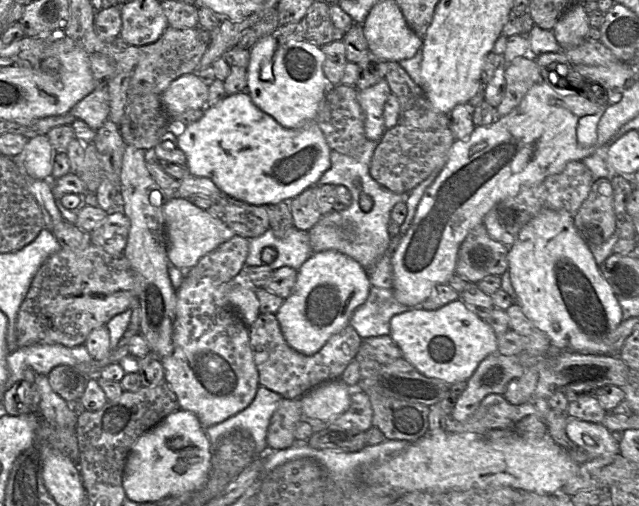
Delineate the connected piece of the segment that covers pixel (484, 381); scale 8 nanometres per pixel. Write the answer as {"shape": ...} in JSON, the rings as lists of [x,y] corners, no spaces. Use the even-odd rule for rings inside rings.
{"shape":[[[499,352],[489,355],[466,381],[467,387],[458,398],[450,417],[457,421],[466,420],[487,395],[504,395],[508,384],[520,378],[525,371],[518,355],[503,355]]]}

